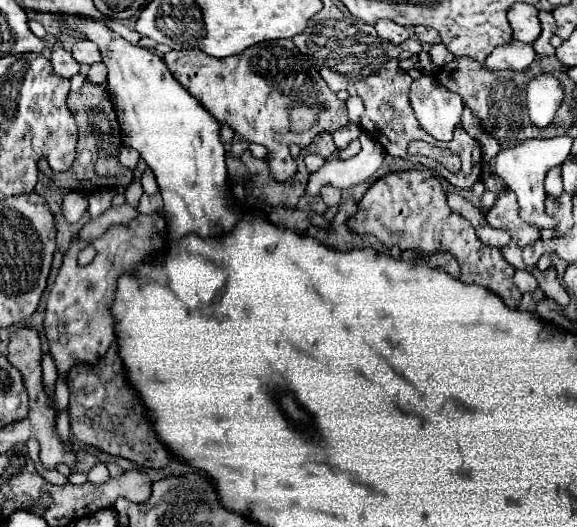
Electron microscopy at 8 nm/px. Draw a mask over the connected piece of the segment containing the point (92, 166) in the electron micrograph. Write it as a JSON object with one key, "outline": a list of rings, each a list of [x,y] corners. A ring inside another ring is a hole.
{"outline":[[[83,83],[77,93],[69,93],[67,105],[75,115],[77,129],[79,129],[79,143],[77,143],[77,159],[73,161],[71,169],[65,173],[49,173],[49,177],[61,189],[69,191],[83,191],[93,193],[95,187],[127,187],[133,183],[133,171],[123,167],[117,159],[121,147],[121,129],[117,125],[117,115],[107,93],[105,85]]]}

